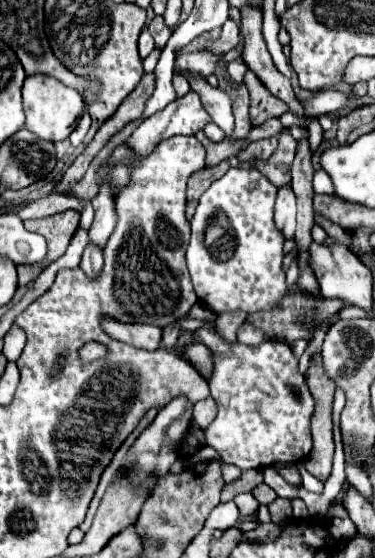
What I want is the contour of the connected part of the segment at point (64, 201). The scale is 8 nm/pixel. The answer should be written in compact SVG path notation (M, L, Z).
M52 194L34 201L22 209L18 215L25 221L40 219L67 210L81 212L83 208L84 202L79 198L68 198L65 194Z

